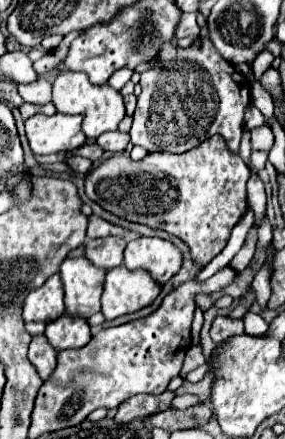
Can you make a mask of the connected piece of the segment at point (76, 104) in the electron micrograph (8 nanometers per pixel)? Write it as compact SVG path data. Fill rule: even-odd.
M60 73L54 81L54 97L52 103L60 113L80 113L84 115L82 131L88 139L96 139L104 131L118 129L118 123L126 117L124 101L120 91L112 89L110 85L92 85L84 73Z

